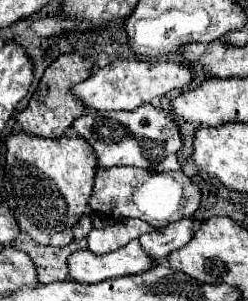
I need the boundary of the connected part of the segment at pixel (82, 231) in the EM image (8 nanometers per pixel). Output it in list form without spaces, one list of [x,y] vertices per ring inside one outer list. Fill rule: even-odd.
[[[80,216],[78,222],[74,224],[72,232],[74,232],[74,240],[80,240],[80,238],[86,238],[92,230],[92,216]]]

